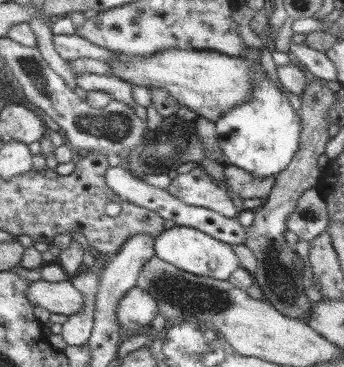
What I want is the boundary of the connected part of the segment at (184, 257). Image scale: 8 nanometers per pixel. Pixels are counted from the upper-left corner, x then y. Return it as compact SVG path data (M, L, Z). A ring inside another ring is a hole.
M177 226L163 230L155 239L155 257L172 263L183 271L195 275L209 276L213 279L227 281L229 275L239 267L239 260L235 257L236 252L230 244L210 236L206 232L197 231L197 228Z

